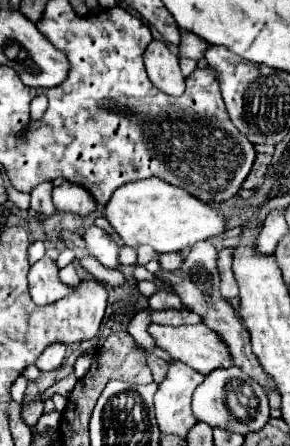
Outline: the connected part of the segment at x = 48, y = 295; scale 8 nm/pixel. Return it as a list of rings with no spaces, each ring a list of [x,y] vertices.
[[[47,256],[31,266],[31,270],[29,270],[29,294],[31,294],[35,304],[39,304],[39,306],[53,304],[73,290],[73,286],[65,286],[59,282],[57,272],[59,272],[57,264]]]

